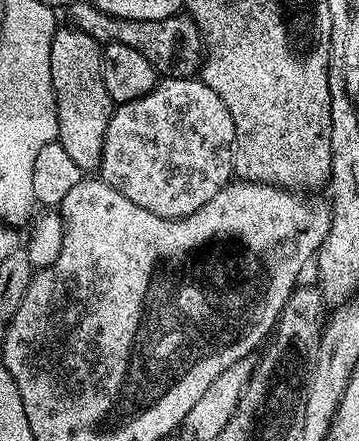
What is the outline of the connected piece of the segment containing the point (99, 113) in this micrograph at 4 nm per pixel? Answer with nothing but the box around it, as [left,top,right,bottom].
[51,28,113,171]

